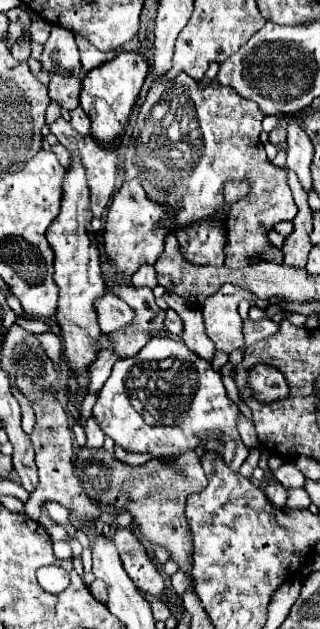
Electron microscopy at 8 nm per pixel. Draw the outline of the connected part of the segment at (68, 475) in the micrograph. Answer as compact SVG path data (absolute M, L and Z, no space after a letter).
M46 392L40 396L42 402L38 402L38 406L34 406L34 414L36 414L36 426L34 426L34 432L30 434L32 438L32 446L36 450L36 462L38 462L38 476L40 476L40 484L38 488L30 494L30 500L24 504L24 512L38 520L40 514L38 514L38 506L42 506L44 502L48 500L56 500L60 502L62 506L70 508L70 510L76 510L76 512L82 512L94 520L98 520L100 516L100 510L96 504L90 502L90 498L86 498L82 486L80 486L80 480L76 478L74 474L74 464L72 464L72 432L68 428L68 414L64 412L62 404L56 400L54 394Z

